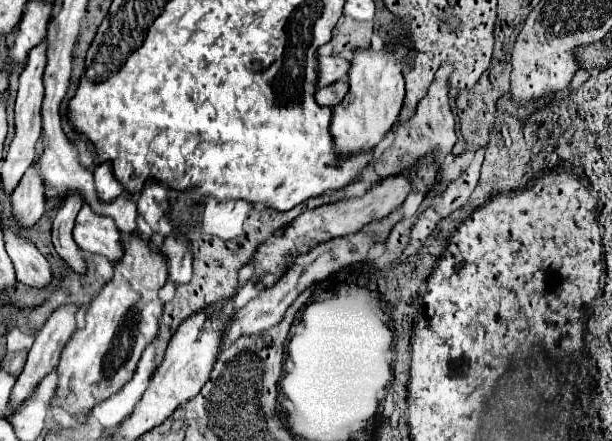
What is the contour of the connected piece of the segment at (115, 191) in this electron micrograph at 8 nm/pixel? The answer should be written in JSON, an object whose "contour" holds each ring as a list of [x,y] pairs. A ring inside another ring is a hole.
{"contour":[[[102,162],[94,166],[94,182],[96,182],[96,192],[104,202],[118,198],[124,190],[124,186],[116,180],[110,162]]]}

